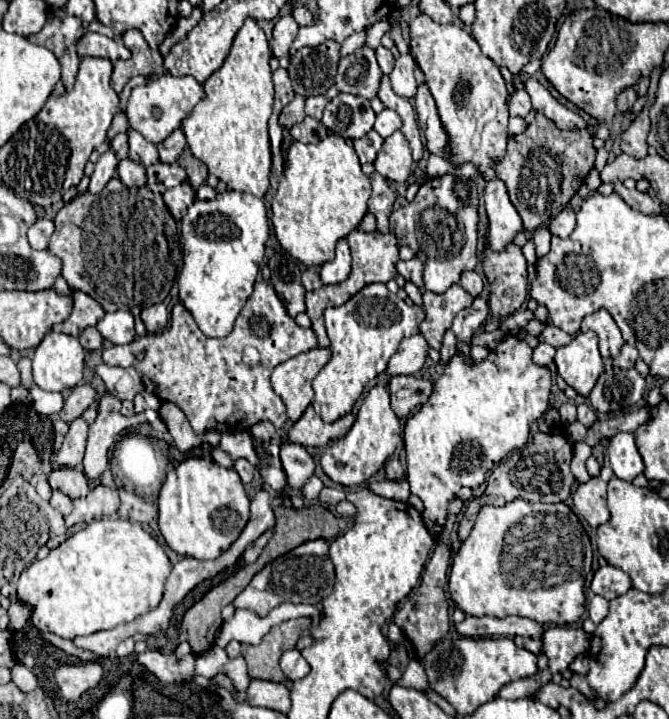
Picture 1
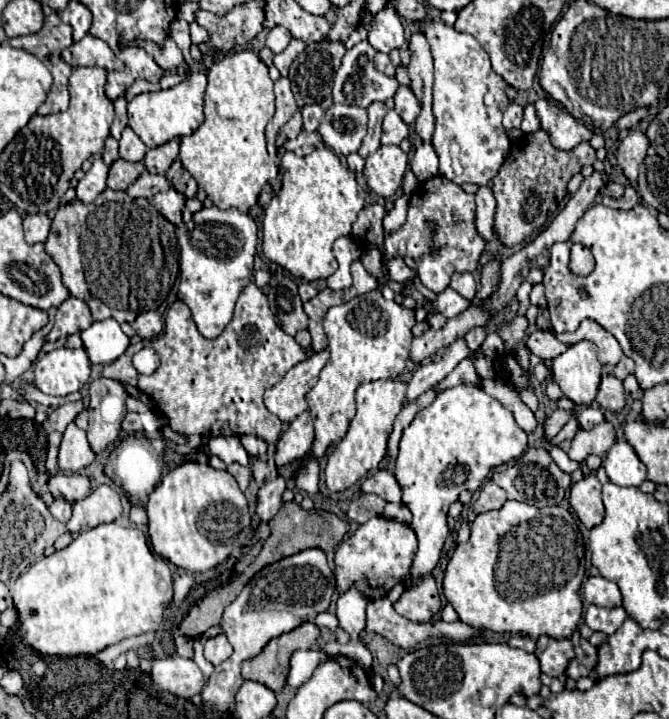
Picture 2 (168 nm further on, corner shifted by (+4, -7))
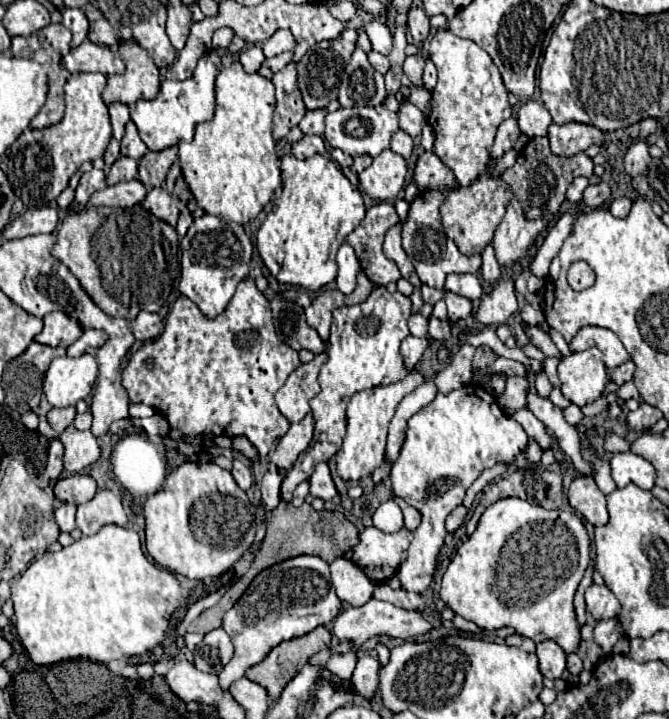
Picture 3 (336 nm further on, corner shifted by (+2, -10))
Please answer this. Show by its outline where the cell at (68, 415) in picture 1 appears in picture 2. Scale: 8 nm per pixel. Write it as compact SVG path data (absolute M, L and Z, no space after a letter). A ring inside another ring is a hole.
M68 402L68 404L62 404L62 406L58 406L56 410L52 410L50 416L48 416L48 422L52 424L54 430L64 432L66 426L68 426L70 422L74 422L74 418L76 418L80 412L82 412L82 402Z

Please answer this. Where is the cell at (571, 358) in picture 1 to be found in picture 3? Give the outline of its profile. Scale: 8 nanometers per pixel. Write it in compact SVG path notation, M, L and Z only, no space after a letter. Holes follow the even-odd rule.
M590 347L562 357L558 363L558 377L562 383L562 395L574 405L582 407L596 401L608 383L602 351Z

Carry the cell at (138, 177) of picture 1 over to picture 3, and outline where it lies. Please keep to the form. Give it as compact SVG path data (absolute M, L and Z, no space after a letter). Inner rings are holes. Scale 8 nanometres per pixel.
M118 157L106 175L108 185L116 185L120 181L132 181L138 177L138 161L130 157Z

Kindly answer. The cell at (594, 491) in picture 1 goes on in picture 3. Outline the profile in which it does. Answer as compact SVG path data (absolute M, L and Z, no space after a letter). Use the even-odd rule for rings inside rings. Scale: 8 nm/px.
M576 477L568 489L568 501L572 509L584 515L586 521L592 525L606 525L608 511L606 511L606 497L598 491L598 485L592 477Z

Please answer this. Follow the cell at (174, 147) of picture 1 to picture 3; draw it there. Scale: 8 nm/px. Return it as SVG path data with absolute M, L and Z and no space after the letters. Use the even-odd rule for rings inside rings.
M168 147L164 151L148 151L138 163L138 179L148 187L162 187L166 175L178 157L178 147Z

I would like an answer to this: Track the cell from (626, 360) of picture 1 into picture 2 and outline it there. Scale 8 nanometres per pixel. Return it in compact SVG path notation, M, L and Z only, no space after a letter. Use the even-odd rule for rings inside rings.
M624 356L616 366L614 366L614 370L612 370L612 374L616 376L616 378L620 378L620 380L624 380L628 374L634 374L634 362L628 358L628 356Z

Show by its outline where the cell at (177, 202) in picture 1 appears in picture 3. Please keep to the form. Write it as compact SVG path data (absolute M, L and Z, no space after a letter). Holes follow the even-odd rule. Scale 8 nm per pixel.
M154 187L154 189L146 195L146 199L144 199L142 205L144 205L150 213L154 213L158 219L170 223L172 227L176 225L180 211L178 211L178 205L176 205L174 197L172 197L166 189Z

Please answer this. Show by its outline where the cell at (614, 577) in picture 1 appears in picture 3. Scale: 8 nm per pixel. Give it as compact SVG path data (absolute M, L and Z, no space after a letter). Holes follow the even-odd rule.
M592 583L586 589L586 609L592 613L594 619L612 619L620 613L620 601L606 585Z

